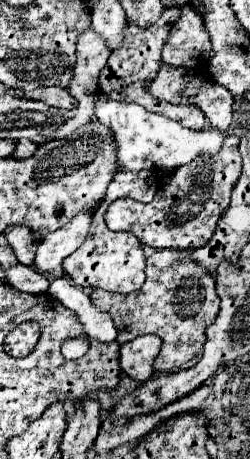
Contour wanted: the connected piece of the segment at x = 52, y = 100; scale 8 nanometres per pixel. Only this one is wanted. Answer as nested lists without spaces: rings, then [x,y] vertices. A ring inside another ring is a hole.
[[[43,87],[39,91],[31,91],[31,93],[17,93],[19,97],[27,97],[27,99],[39,99],[51,107],[63,107],[63,109],[71,109],[77,105],[77,101],[69,95],[67,89],[61,87]]]

